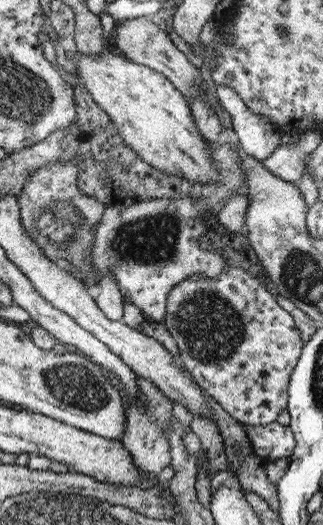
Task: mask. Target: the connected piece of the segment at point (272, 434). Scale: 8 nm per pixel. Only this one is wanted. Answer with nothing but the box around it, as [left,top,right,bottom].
[240,421,295,463]

